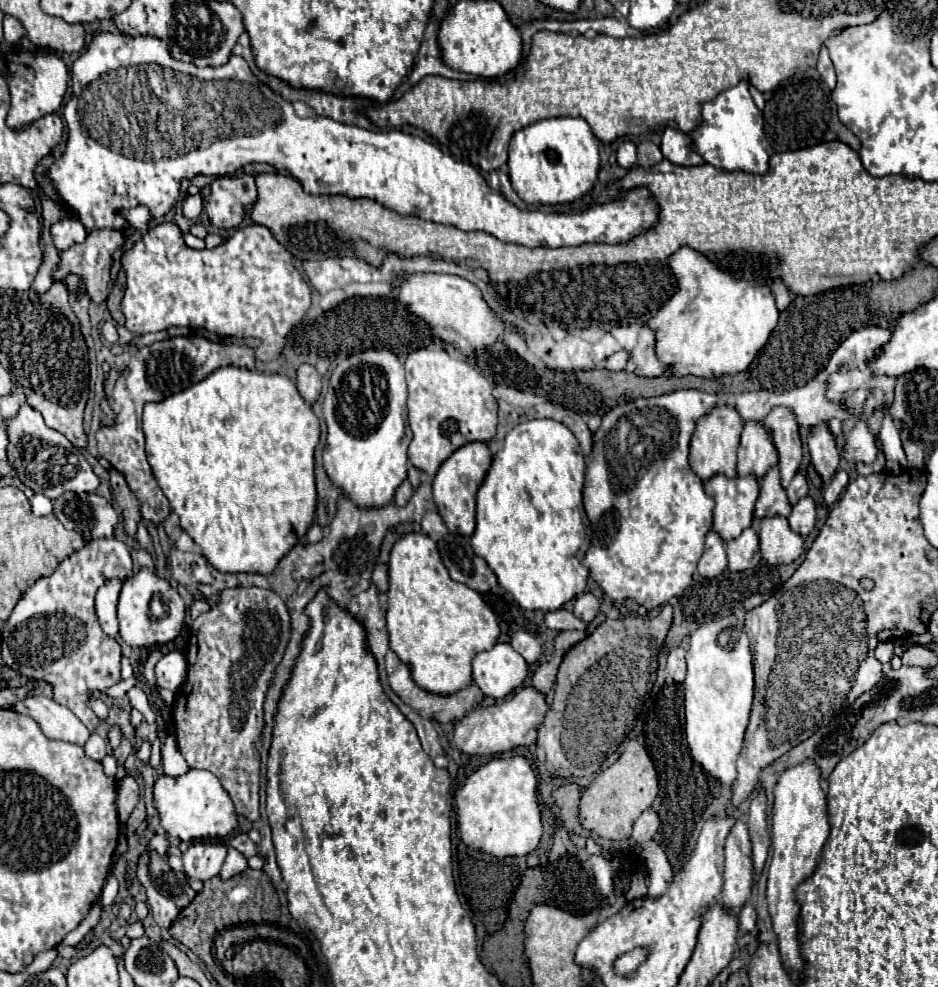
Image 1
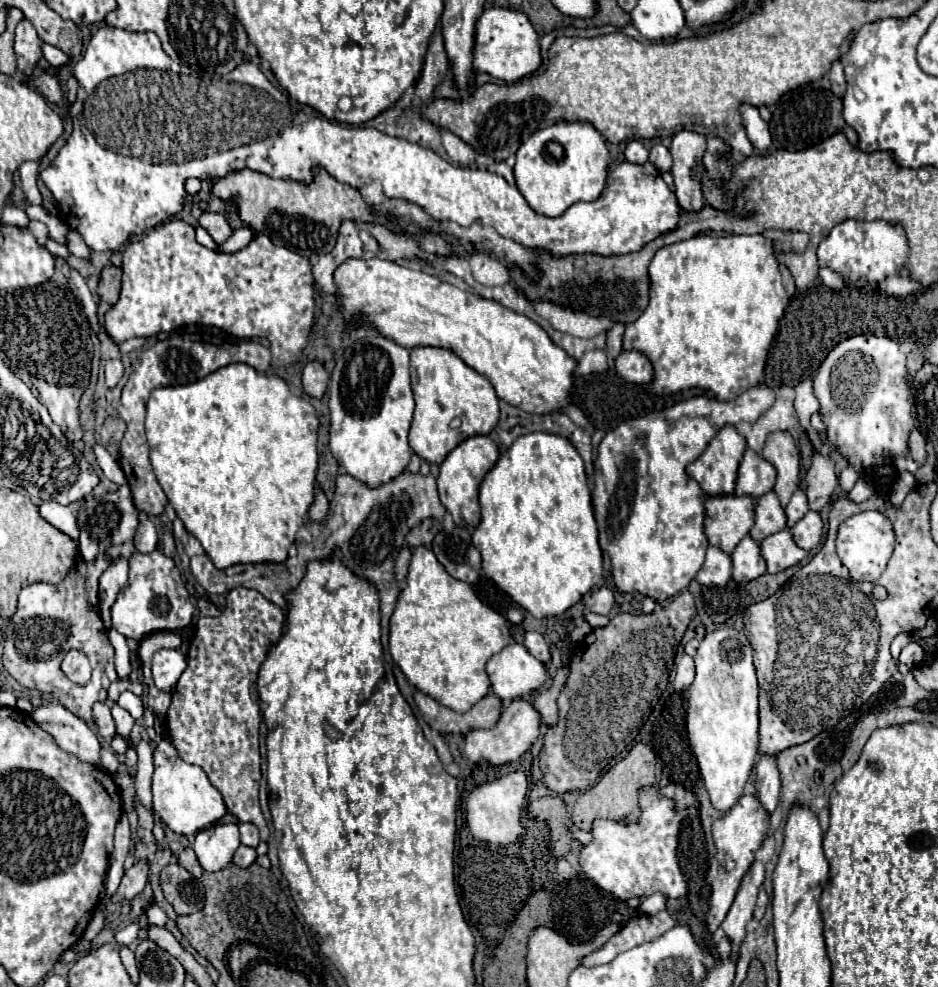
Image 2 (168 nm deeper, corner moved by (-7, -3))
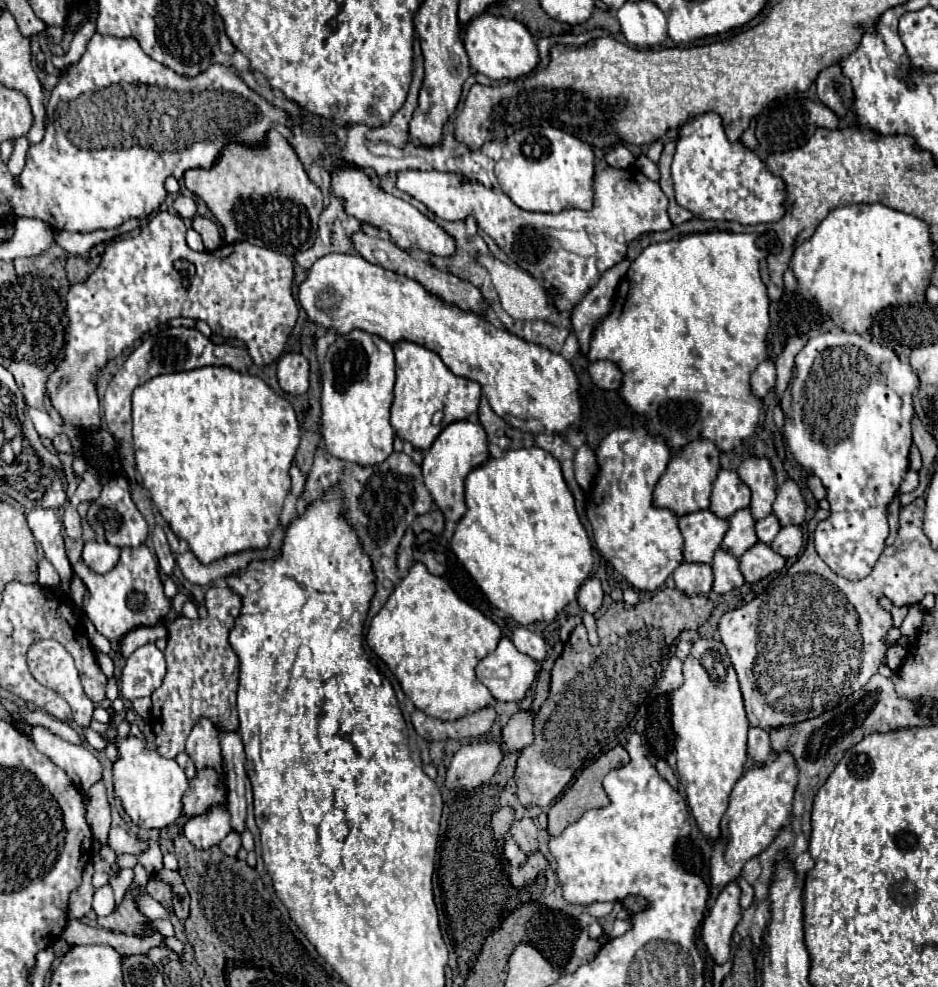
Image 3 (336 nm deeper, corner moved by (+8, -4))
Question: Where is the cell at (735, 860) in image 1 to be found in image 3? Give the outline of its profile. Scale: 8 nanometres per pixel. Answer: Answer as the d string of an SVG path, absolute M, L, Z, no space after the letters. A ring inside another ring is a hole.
M731 881L717 897L713 909L703 921L703 941L707 951L713 955L715 963L725 963L729 959L729 943L735 925L741 921L741 907L739 907L741 889L737 881Z

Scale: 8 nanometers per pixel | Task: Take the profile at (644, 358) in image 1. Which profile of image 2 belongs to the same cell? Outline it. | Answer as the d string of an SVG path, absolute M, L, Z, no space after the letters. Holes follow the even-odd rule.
M622 352L616 358L614 370L630 384L648 384L654 376L652 364L640 352Z

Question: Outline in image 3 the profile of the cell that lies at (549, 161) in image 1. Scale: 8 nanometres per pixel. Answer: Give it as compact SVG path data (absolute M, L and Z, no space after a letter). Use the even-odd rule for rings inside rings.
M525 127L507 137L503 157L495 163L495 175L501 189L511 201L525 211L559 213L567 207L591 209L595 155L589 144L555 129L555 127Z

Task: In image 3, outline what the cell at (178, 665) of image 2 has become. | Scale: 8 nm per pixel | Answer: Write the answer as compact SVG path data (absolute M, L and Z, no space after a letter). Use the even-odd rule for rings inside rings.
M143 645L131 653L121 675L121 693L133 701L137 697L151 695L165 677L165 657L153 645Z

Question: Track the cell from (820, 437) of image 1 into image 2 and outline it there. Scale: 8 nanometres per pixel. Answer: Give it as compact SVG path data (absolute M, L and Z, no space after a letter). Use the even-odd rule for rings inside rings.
M814 454L812 466L806 472L804 484L806 484L804 492L808 496L810 510L820 512L830 502L830 496L832 496L834 488L838 486L838 476L834 472L834 462L828 456Z

